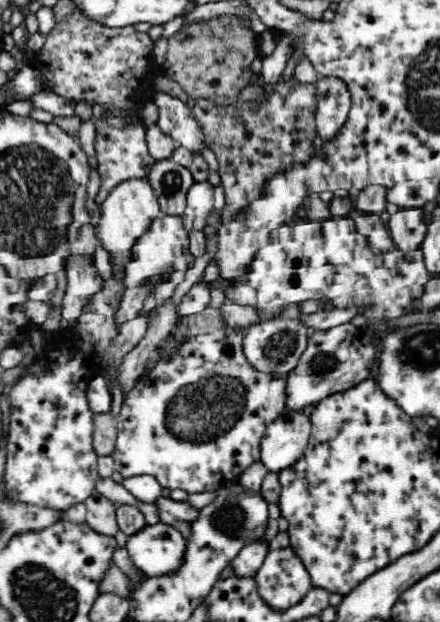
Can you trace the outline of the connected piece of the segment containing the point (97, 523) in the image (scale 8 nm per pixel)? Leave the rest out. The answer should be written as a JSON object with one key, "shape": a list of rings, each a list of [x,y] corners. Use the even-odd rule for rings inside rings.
{"shape":[[[99,492],[92,493],[83,501],[87,507],[85,522],[94,531],[102,535],[114,536],[119,527],[116,521],[114,502],[102,496]]]}

